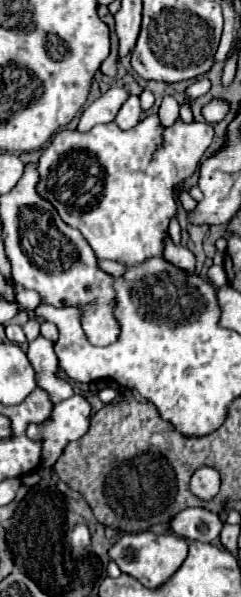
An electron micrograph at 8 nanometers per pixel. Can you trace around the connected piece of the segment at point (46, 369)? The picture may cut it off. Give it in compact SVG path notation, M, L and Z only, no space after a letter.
M39 334L33 342L29 342L27 358L37 372L37 384L49 392L49 396L53 398L55 404L73 396L73 388L69 386L69 382L65 382L57 376L59 362L57 362L55 350L53 350L53 342L49 342L47 338L43 338Z

